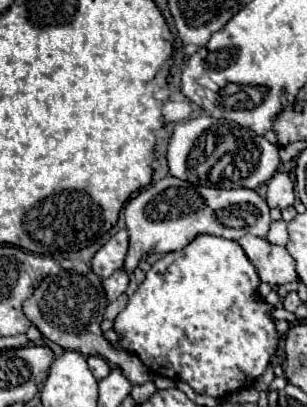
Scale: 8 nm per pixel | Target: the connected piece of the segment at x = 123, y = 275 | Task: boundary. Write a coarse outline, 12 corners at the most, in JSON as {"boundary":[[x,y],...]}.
{"boundary":[[118,269],[102,281],[108,301],[126,291],[130,273]]}

